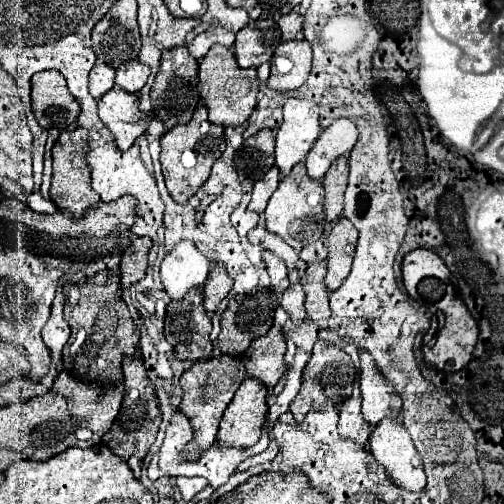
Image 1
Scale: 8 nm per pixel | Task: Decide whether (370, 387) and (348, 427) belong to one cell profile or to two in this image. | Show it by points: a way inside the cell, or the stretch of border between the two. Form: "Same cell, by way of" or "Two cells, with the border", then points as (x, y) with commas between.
Two cells, with the border (358, 390), (362, 398), (363, 418), (365, 419), (365, 422), (367, 422), (367, 424), (369, 424), (370, 427), (372, 427)

